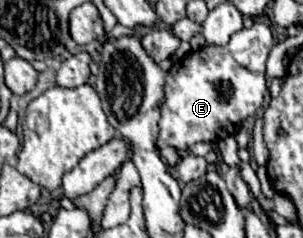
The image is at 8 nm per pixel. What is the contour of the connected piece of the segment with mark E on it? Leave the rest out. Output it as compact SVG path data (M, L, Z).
M255 22L251 28L235 32L225 46L205 46L177 60L167 76L165 102L161 104L159 148L173 146L189 152L197 142L219 142L235 134L243 120L257 114L267 94L265 62L273 48L269 24Z

